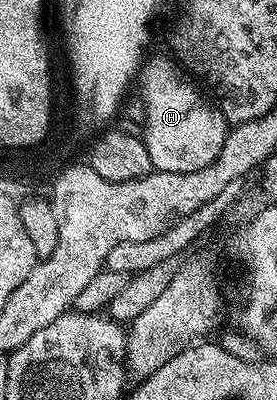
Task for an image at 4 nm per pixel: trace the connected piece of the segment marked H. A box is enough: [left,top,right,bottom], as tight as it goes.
[140,58,226,173]

